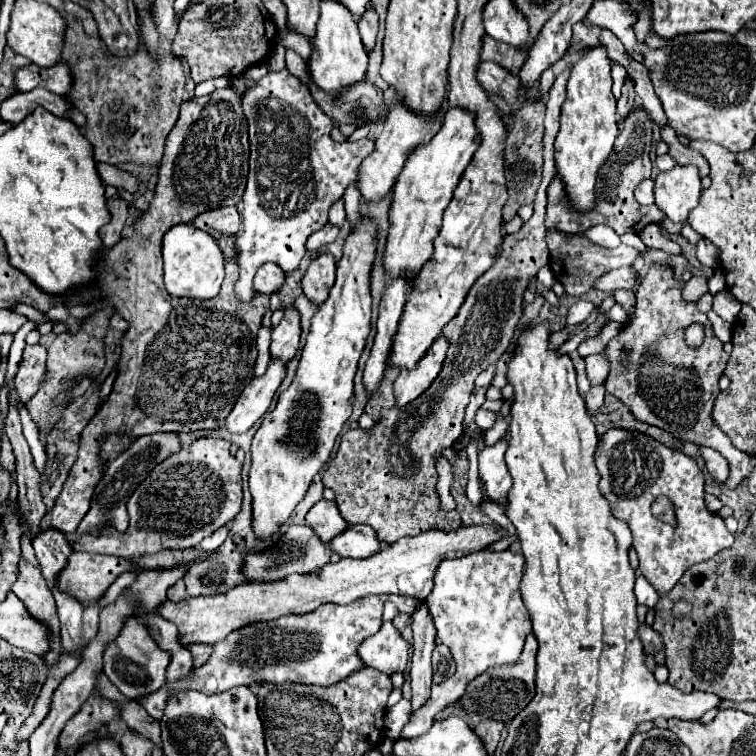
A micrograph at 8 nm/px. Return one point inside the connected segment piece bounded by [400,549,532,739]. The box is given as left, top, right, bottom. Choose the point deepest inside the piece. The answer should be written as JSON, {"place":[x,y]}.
{"place":[476,605]}

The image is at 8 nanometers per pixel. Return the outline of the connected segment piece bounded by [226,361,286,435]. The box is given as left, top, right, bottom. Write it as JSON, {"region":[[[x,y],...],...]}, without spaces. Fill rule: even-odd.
{"region":[[[270,361],[268,371],[262,377],[250,381],[250,385],[242,391],[236,405],[226,417],[226,429],[232,435],[246,433],[268,411],[284,375],[286,367],[282,365],[282,361]]]}

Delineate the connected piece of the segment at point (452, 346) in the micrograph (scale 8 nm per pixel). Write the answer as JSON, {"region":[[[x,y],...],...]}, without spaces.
{"region":[[[566,65],[556,77],[546,99],[544,179],[534,201],[534,215],[518,233],[504,237],[498,261],[478,277],[458,315],[442,329],[440,335],[448,341],[448,353],[440,375],[406,407],[382,409],[382,419],[370,429],[370,435],[362,431],[344,433],[336,457],[328,463],[322,475],[324,485],[336,493],[336,505],[346,523],[370,525],[382,543],[394,543],[402,537],[414,537],[430,529],[454,531],[460,527],[458,513],[440,509],[434,457],[442,455],[446,447],[452,447],[454,441],[464,435],[464,415],[474,391],[474,381],[490,363],[496,363],[510,349],[514,329],[522,315],[524,289],[536,279],[538,269],[548,263],[550,253],[544,227],[546,187],[554,177],[554,139],[560,129],[560,107],[566,99],[570,69],[572,65]]]}

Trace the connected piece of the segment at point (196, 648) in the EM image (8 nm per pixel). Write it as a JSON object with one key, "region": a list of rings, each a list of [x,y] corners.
{"region":[[[190,645],[190,651],[194,653],[194,667],[204,665],[212,655],[212,647],[210,645]]]}

